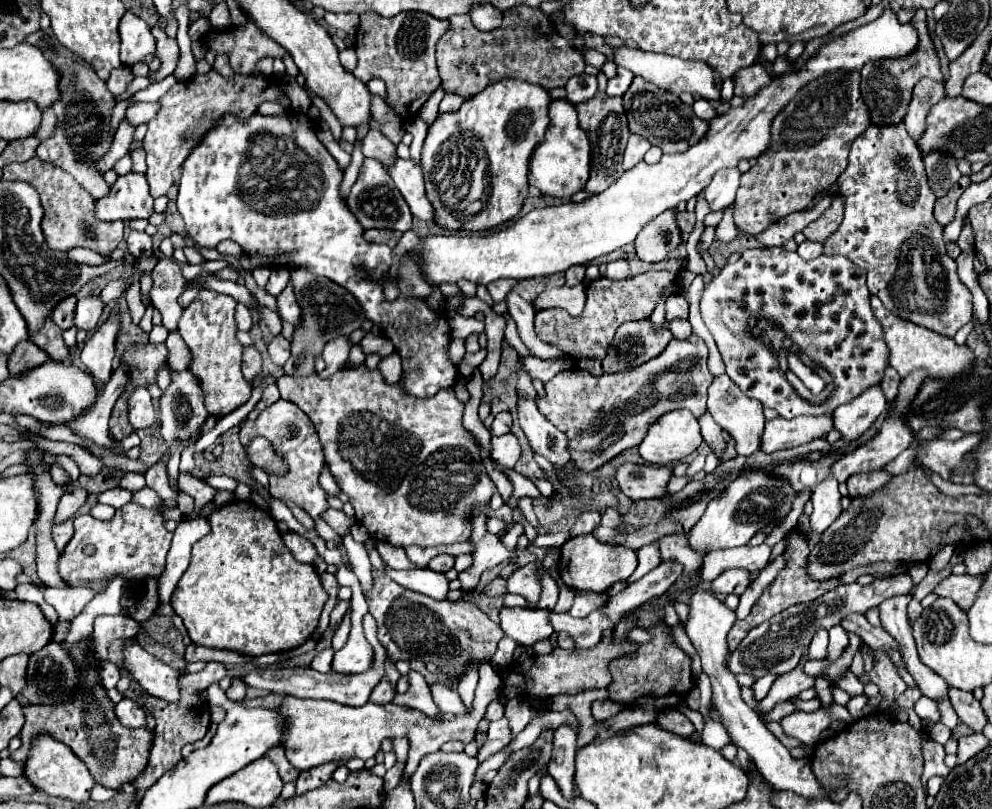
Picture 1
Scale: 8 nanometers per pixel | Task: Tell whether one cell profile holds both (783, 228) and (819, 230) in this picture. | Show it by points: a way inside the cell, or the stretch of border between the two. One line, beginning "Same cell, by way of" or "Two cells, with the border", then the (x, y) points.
Two cells, with the border (802, 232), (804, 227), (813, 223), (817, 216), (831, 205), (832, 197)

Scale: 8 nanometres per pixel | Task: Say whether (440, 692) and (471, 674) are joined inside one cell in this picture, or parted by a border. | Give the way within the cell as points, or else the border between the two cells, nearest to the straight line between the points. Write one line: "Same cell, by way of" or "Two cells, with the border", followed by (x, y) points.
Two cells, with the border (456, 687), (460, 695), (460, 698), (463, 701), (463, 704), (467, 708), (467, 712)

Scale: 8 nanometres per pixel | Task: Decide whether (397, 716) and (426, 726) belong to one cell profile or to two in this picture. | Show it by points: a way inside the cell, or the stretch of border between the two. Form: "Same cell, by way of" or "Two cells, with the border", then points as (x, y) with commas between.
Same cell, by way of (426, 725)

